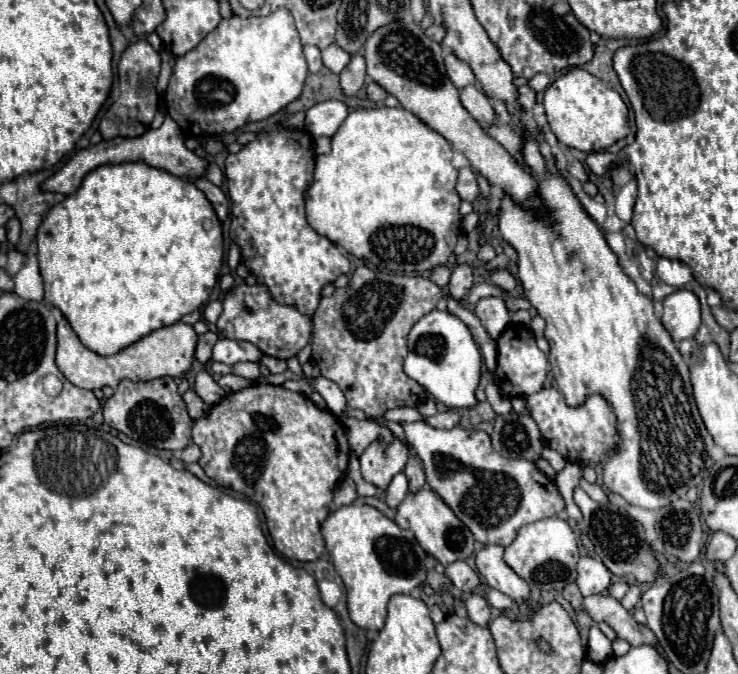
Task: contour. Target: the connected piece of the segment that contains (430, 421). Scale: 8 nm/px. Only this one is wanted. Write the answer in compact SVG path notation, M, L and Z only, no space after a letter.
M442 412L442 414L434 414L434 416L426 416L424 422L434 428L454 428L454 426L458 426L458 414Z

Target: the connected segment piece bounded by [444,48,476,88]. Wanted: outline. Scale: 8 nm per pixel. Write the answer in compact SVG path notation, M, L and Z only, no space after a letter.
M444 48L444 64L446 64L446 72L448 72L450 80L452 80L458 88L464 88L464 86L476 82L472 68L470 68L466 62L462 62L460 58L456 58L456 56L452 54L452 50L448 50L448 48Z

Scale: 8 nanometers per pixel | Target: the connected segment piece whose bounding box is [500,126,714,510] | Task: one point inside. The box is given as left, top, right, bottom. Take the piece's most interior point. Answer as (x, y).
(568, 273)

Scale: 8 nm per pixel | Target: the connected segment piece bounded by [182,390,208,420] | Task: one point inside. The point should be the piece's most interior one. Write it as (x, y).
(196, 408)

